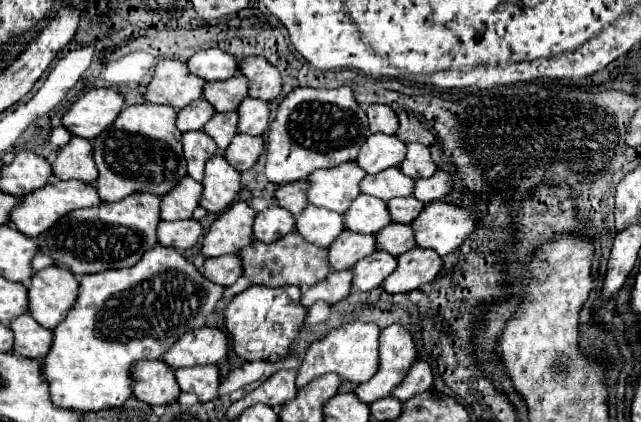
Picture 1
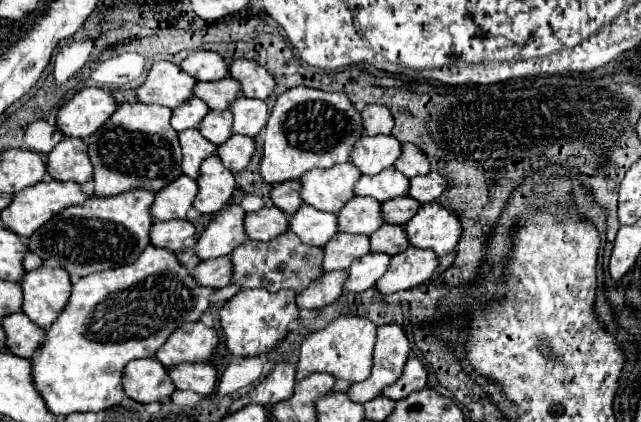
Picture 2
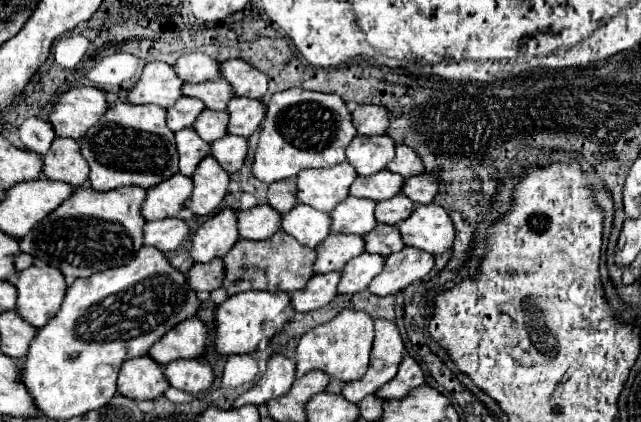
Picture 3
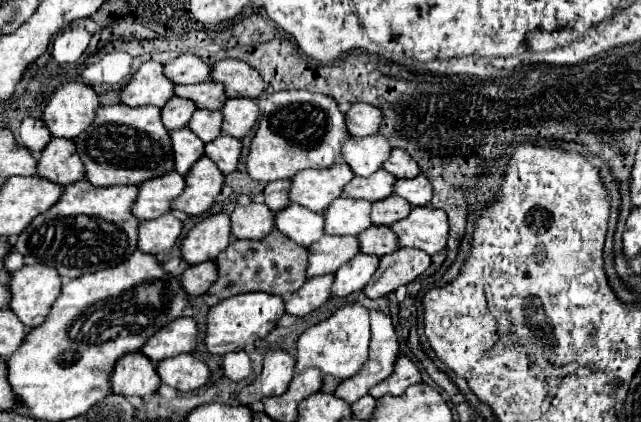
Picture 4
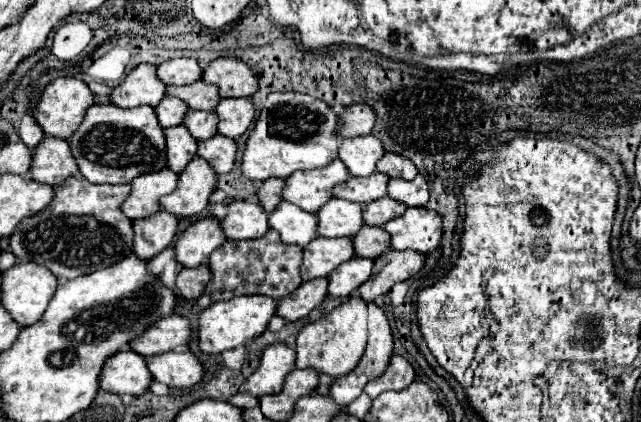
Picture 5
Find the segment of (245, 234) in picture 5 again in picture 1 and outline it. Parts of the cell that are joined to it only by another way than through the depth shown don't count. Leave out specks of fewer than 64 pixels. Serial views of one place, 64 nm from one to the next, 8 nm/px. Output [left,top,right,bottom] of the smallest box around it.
[252,206,294,242]

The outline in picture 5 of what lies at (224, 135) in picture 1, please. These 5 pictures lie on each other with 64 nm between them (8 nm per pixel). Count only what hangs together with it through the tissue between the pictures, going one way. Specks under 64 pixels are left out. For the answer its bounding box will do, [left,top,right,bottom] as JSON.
[184,110,218,140]

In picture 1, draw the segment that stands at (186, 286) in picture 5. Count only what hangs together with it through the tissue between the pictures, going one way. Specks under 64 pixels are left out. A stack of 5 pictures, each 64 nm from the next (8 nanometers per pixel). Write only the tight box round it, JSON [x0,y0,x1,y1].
[202,254,242,286]

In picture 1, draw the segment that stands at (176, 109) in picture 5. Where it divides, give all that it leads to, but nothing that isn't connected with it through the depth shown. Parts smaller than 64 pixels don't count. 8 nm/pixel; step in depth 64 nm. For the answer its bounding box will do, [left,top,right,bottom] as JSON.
[176,100,216,132]

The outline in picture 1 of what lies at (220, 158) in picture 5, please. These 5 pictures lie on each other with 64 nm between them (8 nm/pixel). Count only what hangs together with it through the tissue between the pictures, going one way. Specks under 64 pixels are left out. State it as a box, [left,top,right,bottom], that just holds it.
[224,134,264,172]

